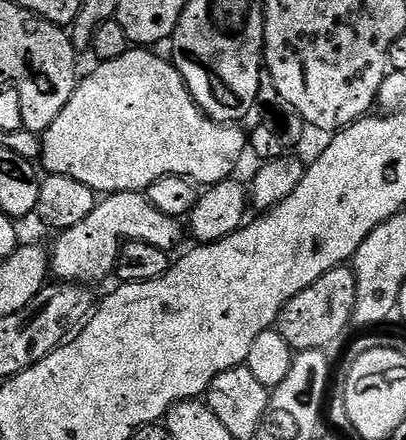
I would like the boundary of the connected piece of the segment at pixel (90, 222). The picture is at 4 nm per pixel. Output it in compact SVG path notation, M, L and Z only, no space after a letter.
M114 192L98 199L95 210L91 210L91 214L87 214L87 218L83 218L83 222L64 229L58 235L61 237L54 242L53 248L51 247L52 275L54 277L58 276L56 278L58 281L67 284L96 285L96 280L105 280L108 276L112 277L114 275L117 259L119 258L119 250L128 240L147 242L159 250L172 253L174 251L173 247L181 240L181 228L183 232L182 221L178 217L163 214L163 210L155 207L145 192Z

